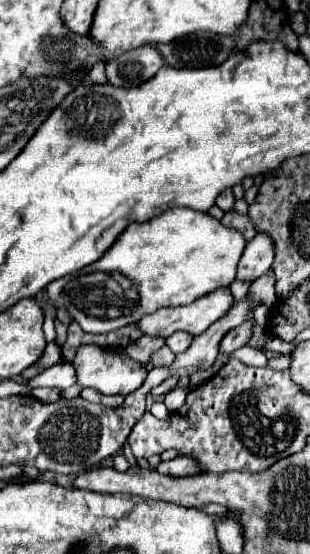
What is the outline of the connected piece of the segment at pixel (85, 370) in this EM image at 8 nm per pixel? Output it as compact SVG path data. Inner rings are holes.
M84 345L78 349L76 359L74 359L74 367L76 367L76 375L78 375L78 383L82 387L92 387L102 395L128 395L132 391L136 391L146 377L146 369L142 363L136 363L128 357L128 353L120 353L120 351L112 351L112 349L102 349L96 345Z

